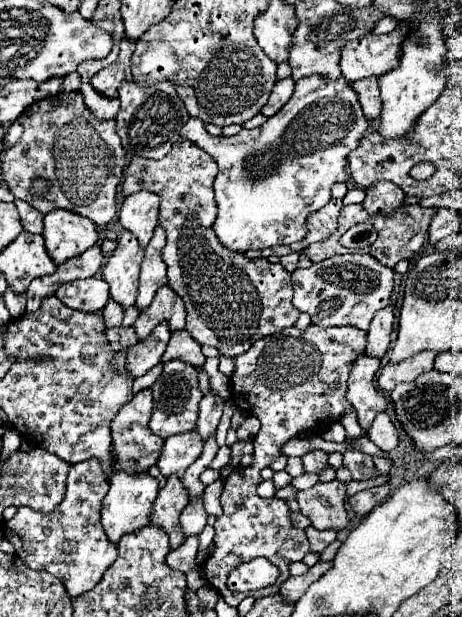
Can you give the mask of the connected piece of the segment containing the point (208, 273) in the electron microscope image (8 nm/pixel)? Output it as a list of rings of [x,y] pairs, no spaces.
[[[179,138],[171,152],[161,160],[145,160],[141,156],[133,156],[125,182],[123,182],[123,194],[135,194],[139,190],[151,190],[159,194],[161,206],[159,206],[159,222],[167,232],[167,244],[163,248],[163,262],[167,264],[167,278],[169,286],[181,296],[187,308],[187,332],[191,338],[199,344],[215,346],[223,356],[239,356],[247,352],[247,348],[269,334],[275,334],[287,326],[293,326],[299,318],[299,310],[293,306],[291,296],[291,274],[283,270],[279,264],[271,264],[265,258],[249,260],[245,254],[233,254],[231,250],[223,248],[211,230],[213,220],[217,216],[217,206],[213,198],[213,178],[217,174],[217,162],[205,154],[195,142],[189,142],[187,138]]]

